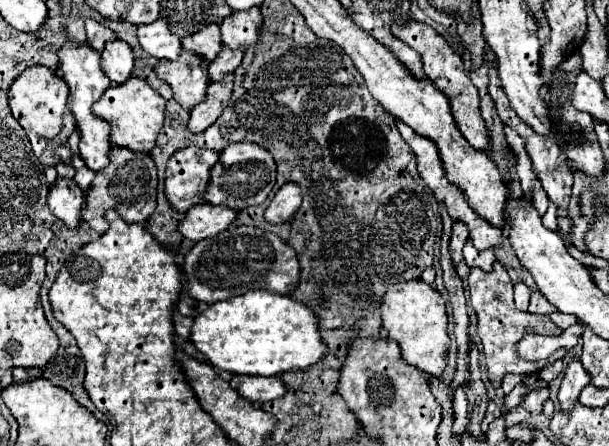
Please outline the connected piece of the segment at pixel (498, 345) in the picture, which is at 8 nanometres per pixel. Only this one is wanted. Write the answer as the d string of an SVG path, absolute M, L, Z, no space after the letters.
M495 262L491 272L485 270L477 270L471 268L469 272L469 280L467 280L469 292L471 292L471 304L477 312L477 320L479 320L479 338L481 338L481 346L483 346L483 354L485 354L485 366L487 366L487 374L489 380L493 382L493 386L499 386L505 374L527 374L527 372L539 372L545 364L551 364L557 358L563 358L563 352L555 352L551 358L547 360L539 360L539 362L525 362L517 356L515 352L515 344L525 336L525 334L545 334L545 336L557 336L561 330L549 320L549 316L539 316L539 314L529 314L529 312L521 312L515 308L513 302L513 294L509 292L509 274L503 268L503 264Z

